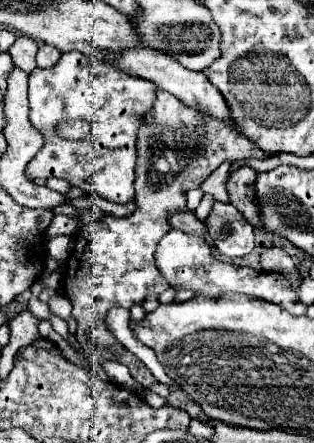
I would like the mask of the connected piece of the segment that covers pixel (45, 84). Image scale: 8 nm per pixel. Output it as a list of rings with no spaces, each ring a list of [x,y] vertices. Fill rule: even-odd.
[[[80,51],[62,53],[60,61],[54,67],[48,69],[34,69],[28,79],[28,99],[30,99],[30,121],[32,125],[44,135],[44,147],[42,151],[28,163],[26,175],[30,179],[36,177],[60,177],[66,179],[72,187],[80,187],[84,193],[98,195],[102,199],[114,201],[114,203],[128,203],[134,199],[134,169],[136,169],[136,137],[142,127],[142,119],[146,115],[146,109],[154,105],[156,89],[152,81],[146,81],[142,77],[134,77],[124,73],[118,67],[112,67],[110,63],[96,61],[86,57]],[[80,117],[86,119],[92,125],[90,137],[82,141],[64,141],[54,133],[54,127],[62,119]]]

